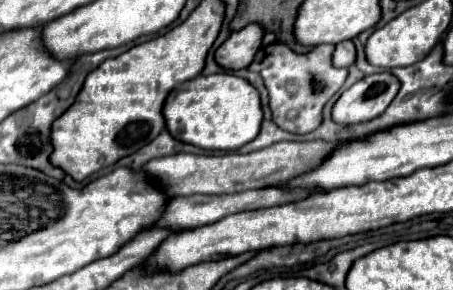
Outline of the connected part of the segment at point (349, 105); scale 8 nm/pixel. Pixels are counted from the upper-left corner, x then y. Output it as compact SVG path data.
M392 73L366 75L340 95L332 109L332 119L342 125L370 121L392 103L400 89L400 81Z

